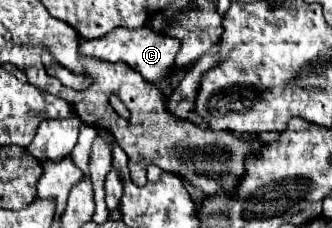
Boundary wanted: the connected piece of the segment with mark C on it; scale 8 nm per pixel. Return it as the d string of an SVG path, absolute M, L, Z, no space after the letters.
M139 27L139 29L113 29L107 35L93 39L93 41L81 41L79 43L79 55L81 57L93 57L93 59L103 59L109 63L125 63L133 71L137 71L145 81L159 81L169 77L169 69L173 67L175 55L179 51L179 41L169 39L163 35L155 35L149 27Z

